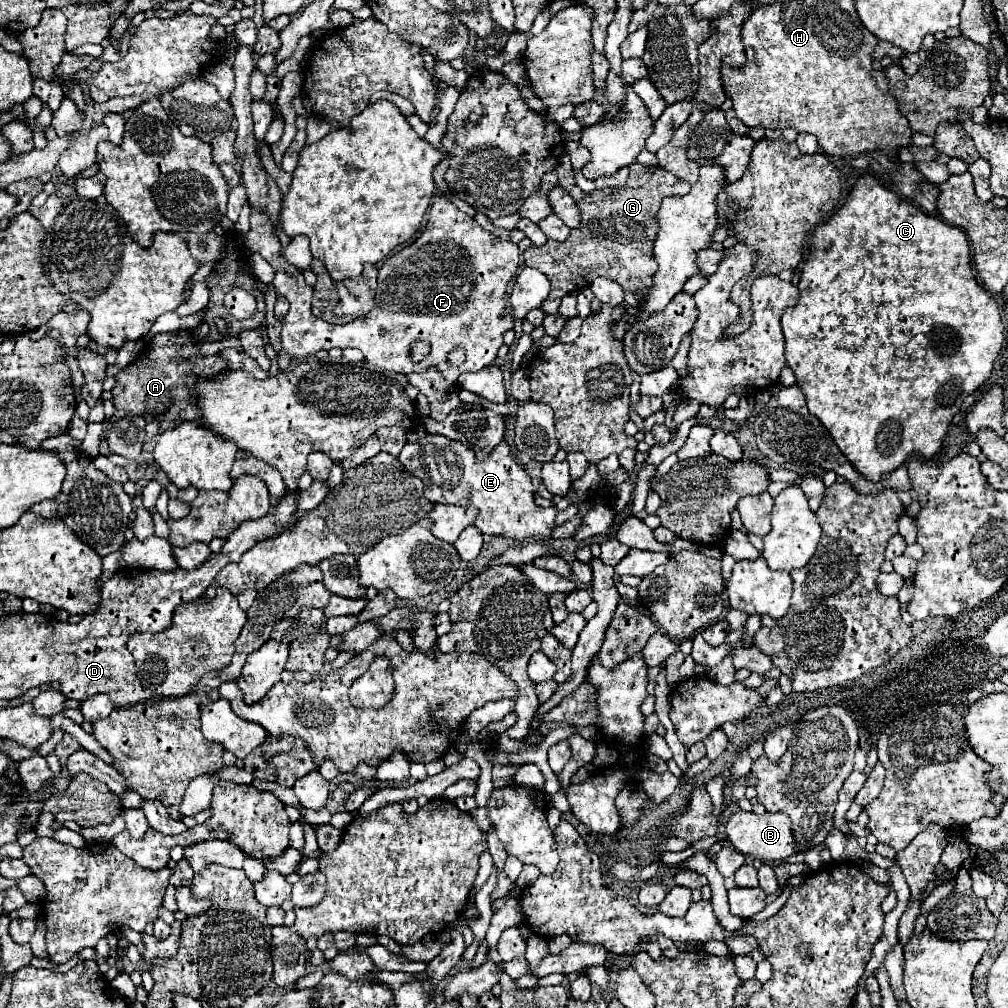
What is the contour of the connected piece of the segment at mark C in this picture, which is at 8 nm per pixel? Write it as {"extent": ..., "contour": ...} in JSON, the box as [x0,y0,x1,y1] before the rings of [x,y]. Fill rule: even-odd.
{"extent":[781,175,1003,481],"contour":[[[873,175],[861,177],[853,191],[849,193],[845,205],[835,213],[825,225],[819,225],[817,231],[811,235],[811,255],[803,263],[801,281],[799,281],[799,303],[783,313],[781,325],[785,333],[785,355],[787,365],[793,369],[797,377],[797,385],[807,399],[809,411],[823,423],[823,427],[831,433],[833,441],[841,449],[841,453],[853,463],[855,471],[859,471],[869,481],[881,481],[885,473],[895,471],[911,453],[919,453],[931,459],[943,445],[947,435],[947,427],[953,415],[959,411],[965,397],[969,397],[993,371],[993,363],[1001,353],[1003,347],[1003,323],[999,305],[995,303],[993,295],[977,285],[971,269],[971,251],[967,235],[953,225],[947,225],[935,217],[925,215],[893,191],[881,187]]]}

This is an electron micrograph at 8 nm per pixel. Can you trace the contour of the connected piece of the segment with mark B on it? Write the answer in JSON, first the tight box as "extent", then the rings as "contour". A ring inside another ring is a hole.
{"extent":[725,811,797,863],"contour":[[[737,811],[729,817],[725,825],[725,835],[731,841],[731,845],[741,851],[743,855],[757,857],[761,861],[773,863],[773,861],[787,861],[791,855],[797,853],[797,841],[793,839],[791,831],[791,819],[785,813],[765,813],[765,815],[755,815],[755,813],[745,813]]]}

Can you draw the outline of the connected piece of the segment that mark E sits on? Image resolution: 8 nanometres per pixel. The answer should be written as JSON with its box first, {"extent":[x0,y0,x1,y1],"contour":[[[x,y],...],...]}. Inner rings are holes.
{"extent":[399,435,557,541],"contour":[[[425,435],[415,443],[407,443],[399,455],[403,467],[425,483],[425,499],[433,503],[451,503],[469,507],[475,505],[479,515],[475,527],[485,535],[505,535],[517,541],[537,539],[549,541],[555,529],[557,509],[537,507],[533,501],[531,477],[511,455],[507,441],[501,441],[485,461],[475,459],[475,447],[447,439],[443,435]]]}

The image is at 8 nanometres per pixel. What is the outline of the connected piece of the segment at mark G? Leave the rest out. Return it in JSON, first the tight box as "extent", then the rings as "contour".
{"extent":[523,153,691,313],"contour":[[[567,153],[555,171],[559,185],[569,191],[581,209],[581,225],[573,229],[563,243],[547,241],[543,247],[529,247],[523,253],[525,265],[543,271],[551,281],[551,295],[541,309],[545,313],[557,313],[557,307],[565,295],[589,287],[595,277],[609,277],[621,283],[625,291],[637,291],[641,287],[649,289],[649,283],[653,283],[653,273],[657,271],[657,263],[653,263],[653,239],[657,237],[655,215],[659,205],[665,197],[685,195],[691,185],[661,167],[635,163],[629,167],[631,175],[627,185],[585,193],[575,185]]]}

